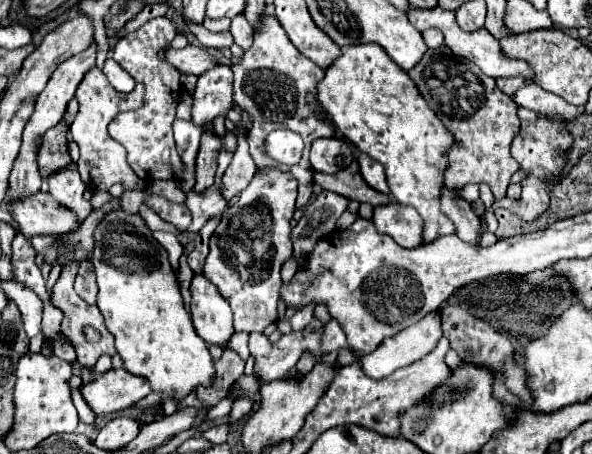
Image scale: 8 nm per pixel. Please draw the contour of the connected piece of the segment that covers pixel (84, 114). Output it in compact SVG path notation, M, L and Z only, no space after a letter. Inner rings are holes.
M98 67L88 71L88 75L78 85L76 99L80 103L80 109L78 109L78 115L70 127L70 133L72 133L74 141L78 143L80 151L76 163L81 179L92 191L108 191L114 183L122 183L124 189L128 189L128 191L142 191L144 189L144 181L138 179L138 175L134 175L130 165L126 163L126 151L122 149L122 145L118 145L108 135L108 123L122 111L138 109L142 105L142 95L144 95L142 83L130 95L116 91Z

